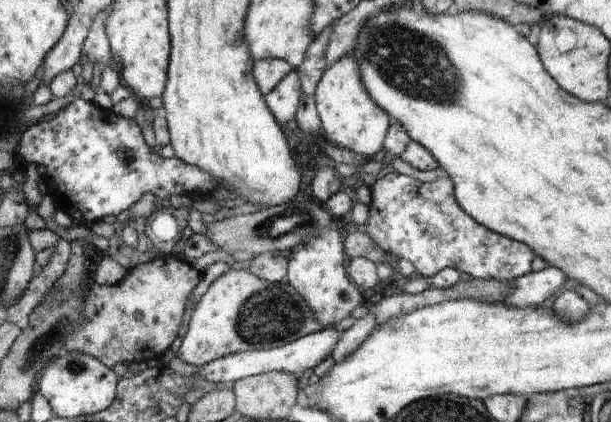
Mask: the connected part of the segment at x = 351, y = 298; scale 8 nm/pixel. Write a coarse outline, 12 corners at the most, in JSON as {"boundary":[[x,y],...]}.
{"boundary":[[335,228],[288,256],[285,282],[321,329],[361,304]]}

